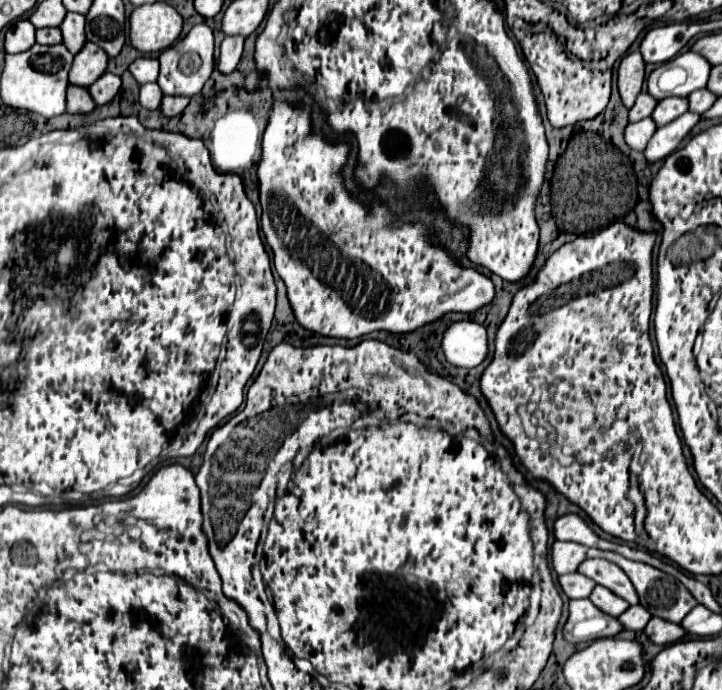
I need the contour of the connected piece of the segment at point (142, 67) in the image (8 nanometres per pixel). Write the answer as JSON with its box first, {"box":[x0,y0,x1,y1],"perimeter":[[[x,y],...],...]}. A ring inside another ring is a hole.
{"box":[130,57,160,85],"perimeter":[[[140,57],[130,65],[130,73],[134,75],[134,79],[144,85],[150,81],[158,79],[158,71],[160,71],[160,63],[156,57]]]}

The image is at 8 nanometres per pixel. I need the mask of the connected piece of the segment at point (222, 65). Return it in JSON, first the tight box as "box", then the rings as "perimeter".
{"box":[218,37,244,73],"perimeter":[[[226,37],[220,47],[218,69],[222,73],[232,73],[242,57],[242,51],[244,51],[244,37]]]}

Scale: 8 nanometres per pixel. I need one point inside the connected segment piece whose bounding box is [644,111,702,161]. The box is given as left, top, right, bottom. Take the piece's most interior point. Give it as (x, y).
(667, 139)

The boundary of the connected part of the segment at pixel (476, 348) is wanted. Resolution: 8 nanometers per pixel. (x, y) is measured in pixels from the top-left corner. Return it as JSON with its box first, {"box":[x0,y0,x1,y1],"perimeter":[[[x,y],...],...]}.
{"box":[442,321,488,367],"perimeter":[[[458,321],[444,331],[442,351],[456,367],[478,367],[488,355],[488,333],[472,321]]]}

